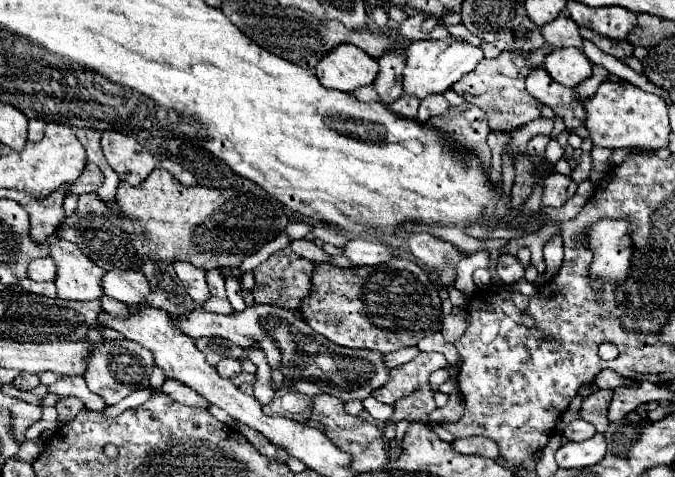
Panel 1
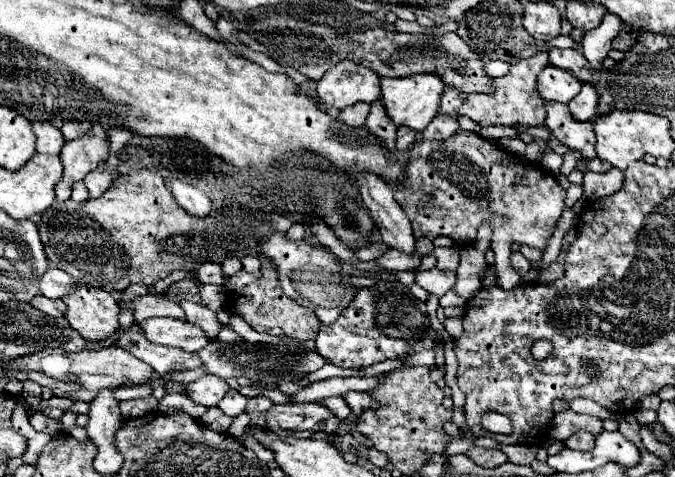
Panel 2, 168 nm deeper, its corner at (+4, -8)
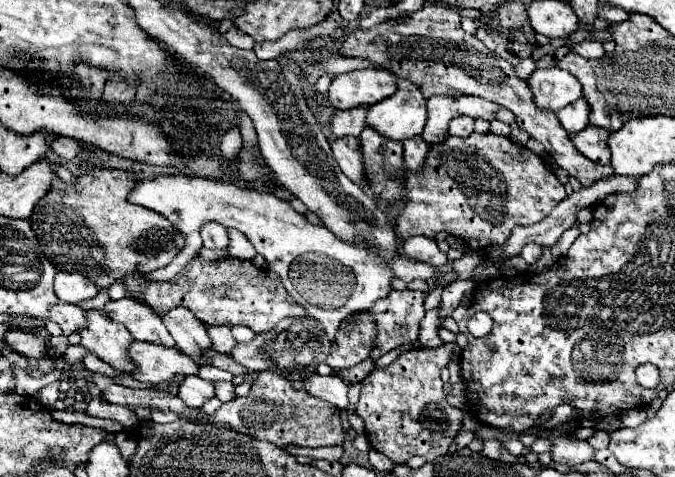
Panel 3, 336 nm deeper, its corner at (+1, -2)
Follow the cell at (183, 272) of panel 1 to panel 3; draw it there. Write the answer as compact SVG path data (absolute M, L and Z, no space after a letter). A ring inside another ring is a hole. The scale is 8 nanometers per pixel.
M206 326L210 338L212 338L212 344L214 344L214 350L220 352L220 354L230 354L230 350L234 350L234 346L238 344L230 332L230 328L226 326Z

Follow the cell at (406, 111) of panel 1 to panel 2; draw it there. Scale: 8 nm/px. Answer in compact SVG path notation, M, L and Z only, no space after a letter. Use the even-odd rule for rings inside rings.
M397 128L397 150L407 150L417 140L417 134L411 128Z

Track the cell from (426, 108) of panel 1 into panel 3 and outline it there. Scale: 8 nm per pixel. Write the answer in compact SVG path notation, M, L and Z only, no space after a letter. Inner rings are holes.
M458 116L458 118L454 118L452 122L450 122L450 134L452 136L460 136L460 138L466 138L466 136L470 136L472 134L472 130L474 130L474 120L470 118L470 116Z

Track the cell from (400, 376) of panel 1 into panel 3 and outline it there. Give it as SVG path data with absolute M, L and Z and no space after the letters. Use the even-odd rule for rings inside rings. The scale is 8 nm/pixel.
M312 374L312 376L304 378L302 382L304 382L304 390L310 396L322 398L322 400L338 406L340 410L344 410L348 406L348 384L344 380L340 380L338 376Z

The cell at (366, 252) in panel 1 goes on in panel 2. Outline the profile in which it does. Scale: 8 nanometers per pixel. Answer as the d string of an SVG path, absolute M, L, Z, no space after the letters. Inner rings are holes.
M389 250L375 260L375 266L381 270L413 270L419 266L419 262L421 262L421 258L417 254L407 256L399 250Z

